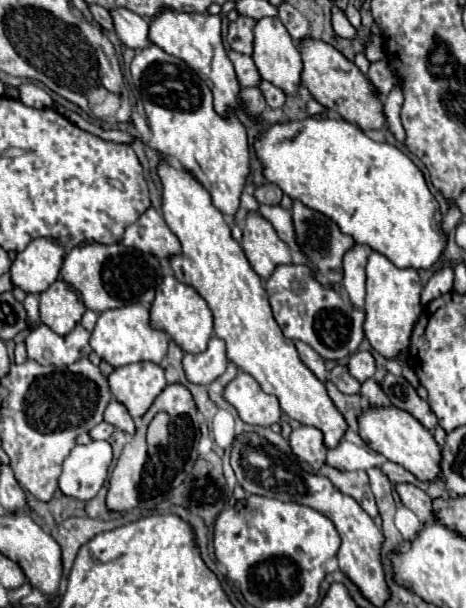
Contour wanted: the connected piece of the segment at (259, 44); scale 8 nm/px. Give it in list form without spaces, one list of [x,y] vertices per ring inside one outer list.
[[[262,18],[258,20],[254,28],[254,64],[260,70],[260,76],[280,90],[284,90],[286,96],[298,96],[300,92],[300,74],[302,74],[302,58],[298,46],[288,38],[288,30],[284,30],[284,24],[278,18]]]

